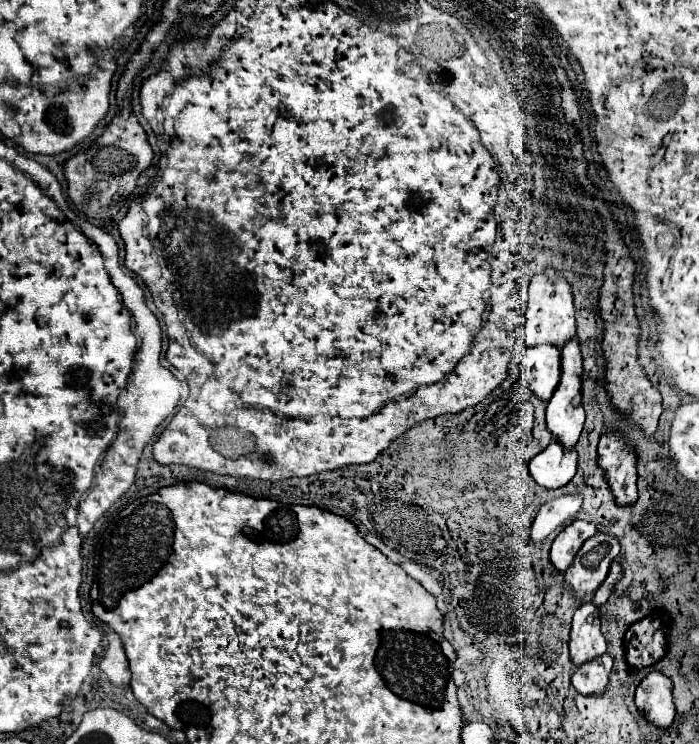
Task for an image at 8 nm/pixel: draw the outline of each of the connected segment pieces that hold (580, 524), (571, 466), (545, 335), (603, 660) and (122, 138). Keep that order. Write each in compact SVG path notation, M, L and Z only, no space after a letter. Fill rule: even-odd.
M575 518L571 520L555 538L551 546L551 562L557 570L565 572L569 564L573 562L577 550L583 546L583 542L597 532L597 526L593 526L587 520Z
M553 440L531 460L531 474L545 488L561 488L575 476L577 452Z
M545 268L531 278L529 284L529 308L527 308L527 346L553 344L563 348L567 340L575 336L575 308L571 284L555 268Z
M603 654L601 658L595 658L593 662L585 662L581 666L575 666L571 682L573 682L575 690L579 690L581 694L603 692L609 682L611 668L613 668L611 656Z
M121 76L129 80L119 80L117 86L117 116L107 124L105 132L95 142L95 152L79 152L73 154L65 162L65 178L67 192L73 204L89 218L105 220L117 214L117 210L125 204L127 196L133 192L139 174L149 168L153 160L153 150L147 142L147 134L137 122L129 106L129 82L131 76ZM111 146L111 148L105 148Z

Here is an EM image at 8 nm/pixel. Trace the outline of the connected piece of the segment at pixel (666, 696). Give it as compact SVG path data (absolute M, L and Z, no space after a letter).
M653 670L649 672L643 682L637 686L635 692L637 708L645 714L647 722L657 728L671 726L675 718L675 704L673 704L673 682L669 676Z

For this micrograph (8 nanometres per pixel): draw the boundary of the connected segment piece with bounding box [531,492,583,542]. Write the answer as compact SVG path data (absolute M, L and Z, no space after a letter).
M581 492L565 494L565 496L559 496L559 498L553 498L553 500L545 502L539 508L537 518L533 522L533 532L531 532L533 542L541 542L553 530L565 526L565 522L569 522L571 518L575 518L575 514L579 512L581 504L583 504Z

